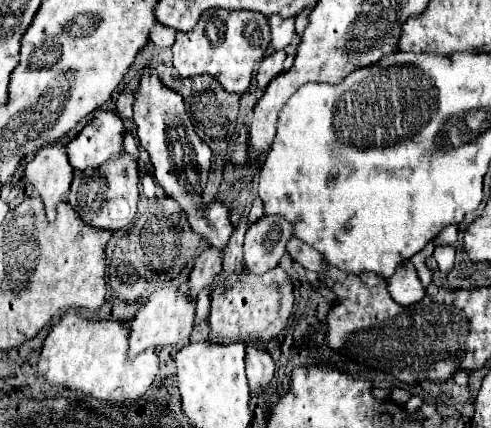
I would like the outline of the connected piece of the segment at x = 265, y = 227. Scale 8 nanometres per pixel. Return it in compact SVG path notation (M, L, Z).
M260 217L246 231L244 267L248 273L262 275L280 263L286 243L292 237L292 225L282 217Z

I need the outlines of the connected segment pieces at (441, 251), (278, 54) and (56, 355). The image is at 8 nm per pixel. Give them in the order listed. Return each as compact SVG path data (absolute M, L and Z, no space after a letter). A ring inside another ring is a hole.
M442 245L442 247L436 247L434 249L434 259L436 259L436 263L438 263L438 269L440 271L444 271L444 273L450 273L452 271L452 267L454 267L454 253L456 253L456 249L454 247L450 247L450 245Z
M274 51L272 55L264 57L260 67L258 67L258 75L256 75L256 81L258 81L258 89L266 89L266 85L282 71L282 63L286 59L286 51Z
M70 311L50 329L38 361L38 373L52 385L68 387L82 395L110 401L112 405L134 401L146 393L158 373L158 351L146 349L136 357L128 357L128 333L128 323L116 319L88 319Z

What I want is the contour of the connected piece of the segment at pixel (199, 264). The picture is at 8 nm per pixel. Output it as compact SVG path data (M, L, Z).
M212 247L202 251L202 255L196 257L192 273L190 273L190 279L188 279L190 297L196 299L198 291L204 285L210 285L214 281L214 275L220 273L220 271L222 271L222 251L212 249Z

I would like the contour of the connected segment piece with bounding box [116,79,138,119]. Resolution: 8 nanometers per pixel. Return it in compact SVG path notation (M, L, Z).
M132 79L132 81L124 87L124 91L118 95L118 99L116 99L116 113L118 113L122 119L132 117L132 103L134 103L132 91L136 91L136 87L138 87L138 79Z

